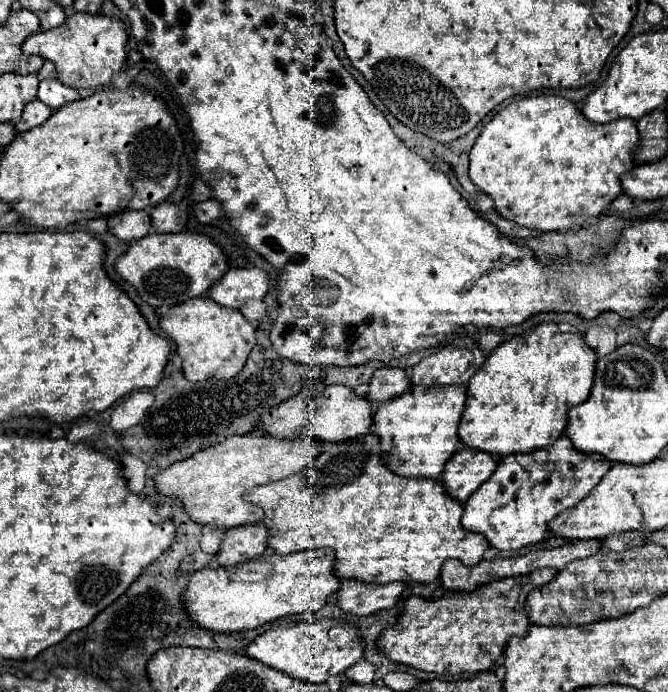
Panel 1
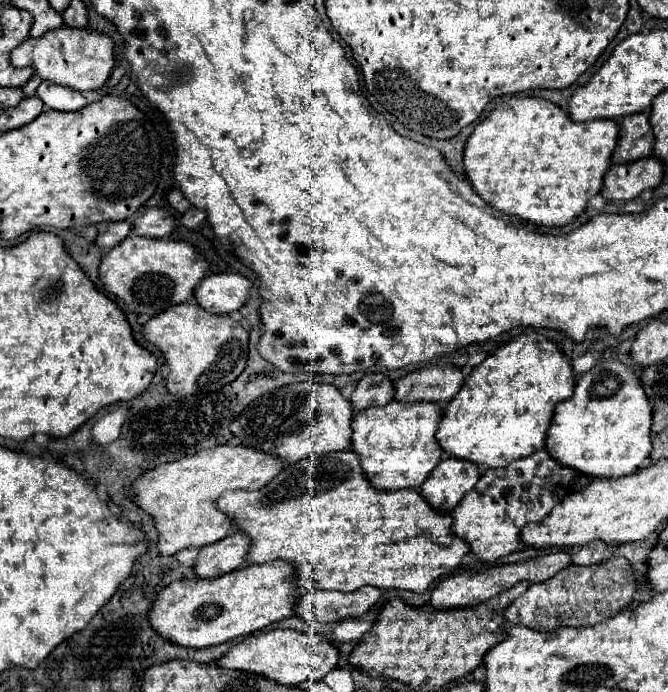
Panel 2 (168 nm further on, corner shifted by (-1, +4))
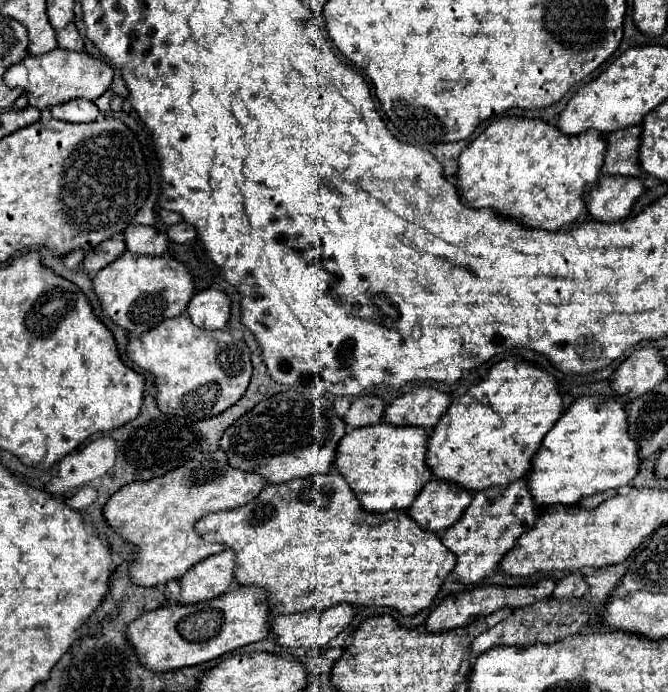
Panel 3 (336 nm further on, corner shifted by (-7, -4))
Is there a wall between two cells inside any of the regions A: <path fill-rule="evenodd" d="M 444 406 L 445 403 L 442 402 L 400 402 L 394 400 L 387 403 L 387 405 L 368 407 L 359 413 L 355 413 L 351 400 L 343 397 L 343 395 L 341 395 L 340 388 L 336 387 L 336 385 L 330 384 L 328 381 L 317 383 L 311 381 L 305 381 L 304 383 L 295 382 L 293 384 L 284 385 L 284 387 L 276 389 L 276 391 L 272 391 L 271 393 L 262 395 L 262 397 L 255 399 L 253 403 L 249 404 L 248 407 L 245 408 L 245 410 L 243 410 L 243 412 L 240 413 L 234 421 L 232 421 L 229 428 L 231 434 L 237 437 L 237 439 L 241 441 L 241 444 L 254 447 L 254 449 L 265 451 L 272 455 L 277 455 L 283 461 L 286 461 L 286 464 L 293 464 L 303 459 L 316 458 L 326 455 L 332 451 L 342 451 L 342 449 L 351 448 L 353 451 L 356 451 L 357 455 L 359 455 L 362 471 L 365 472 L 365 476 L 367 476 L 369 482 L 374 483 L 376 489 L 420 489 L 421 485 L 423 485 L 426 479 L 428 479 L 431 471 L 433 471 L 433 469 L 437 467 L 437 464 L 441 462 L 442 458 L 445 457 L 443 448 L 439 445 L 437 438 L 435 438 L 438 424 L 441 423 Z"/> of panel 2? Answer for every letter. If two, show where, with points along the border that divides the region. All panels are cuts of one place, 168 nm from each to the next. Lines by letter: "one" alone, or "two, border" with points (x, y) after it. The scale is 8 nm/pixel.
A: two, border (355, 413), (350, 422), (352, 431), (350, 447)

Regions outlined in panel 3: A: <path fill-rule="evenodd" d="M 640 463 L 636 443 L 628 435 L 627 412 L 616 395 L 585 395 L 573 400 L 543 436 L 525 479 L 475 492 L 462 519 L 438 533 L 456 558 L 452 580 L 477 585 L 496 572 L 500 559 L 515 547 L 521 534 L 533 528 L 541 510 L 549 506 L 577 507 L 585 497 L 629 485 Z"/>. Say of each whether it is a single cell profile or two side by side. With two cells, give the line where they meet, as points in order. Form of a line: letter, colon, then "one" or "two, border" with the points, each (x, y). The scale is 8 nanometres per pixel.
A: two, border (525, 479), (525, 485), (532, 501), (541, 509)

